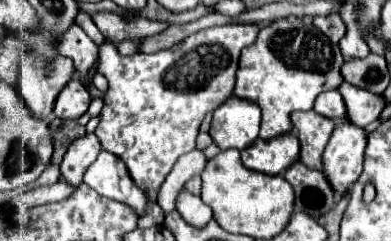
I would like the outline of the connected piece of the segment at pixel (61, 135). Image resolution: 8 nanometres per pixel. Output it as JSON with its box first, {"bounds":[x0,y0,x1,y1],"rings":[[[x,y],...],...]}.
{"bounds":[50,117,86,165],"rings":[[[54,117],[50,121],[50,133],[52,133],[52,139],[54,139],[54,155],[52,155],[52,165],[60,165],[62,163],[62,157],[68,149],[68,145],[76,139],[76,137],[82,137],[86,135],[86,127],[80,125],[78,121],[72,121],[72,119],[58,119]]]}

